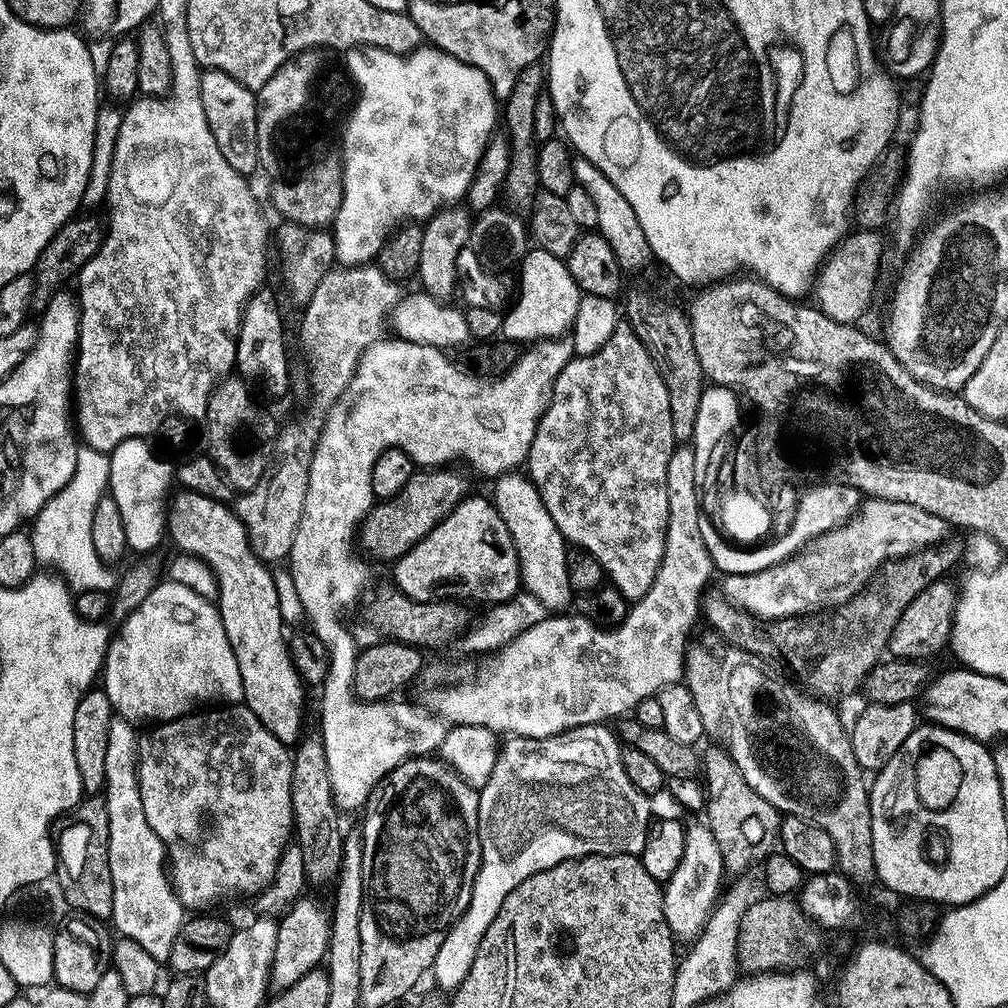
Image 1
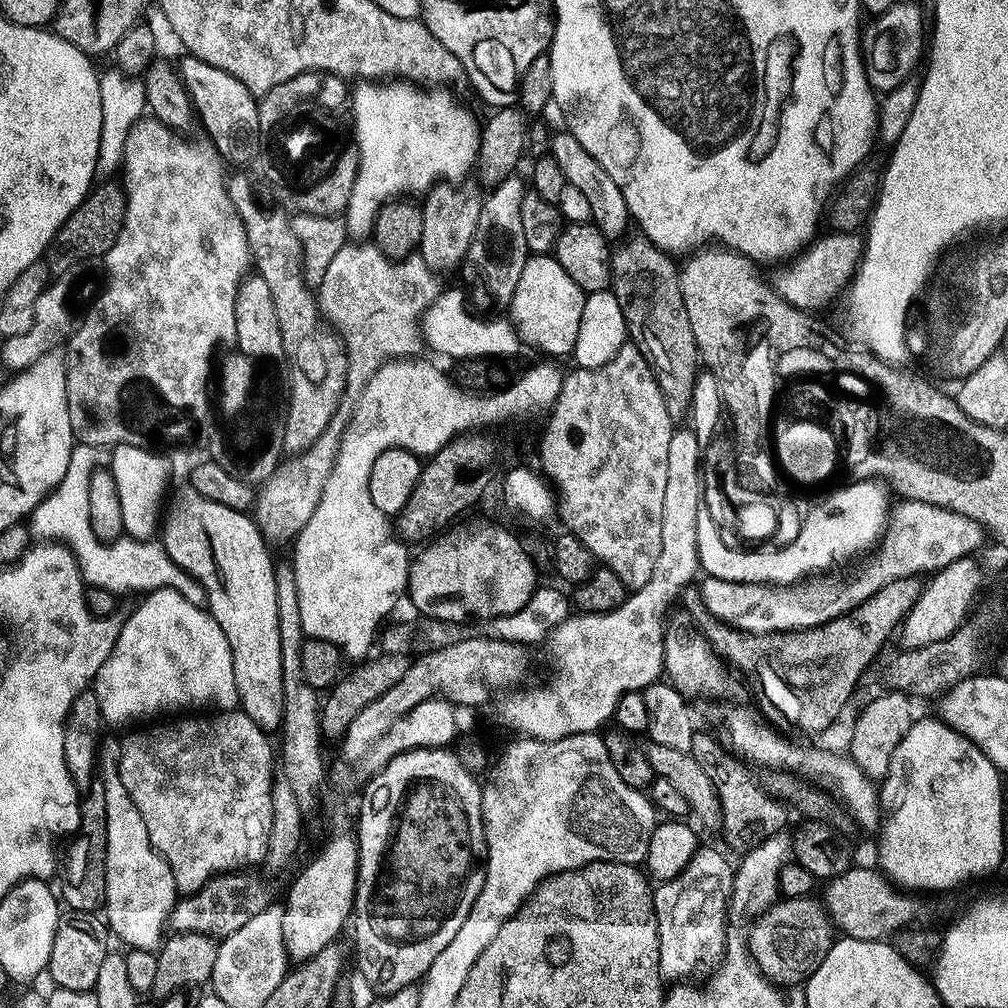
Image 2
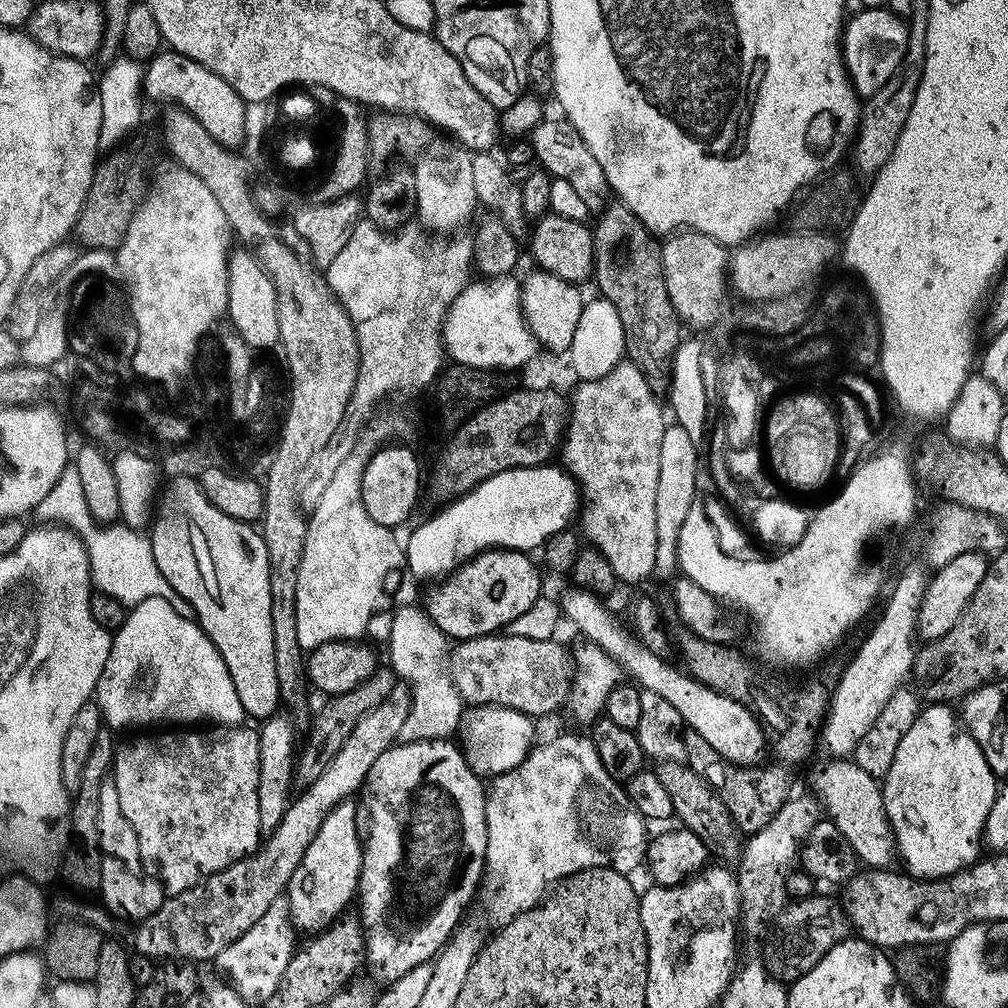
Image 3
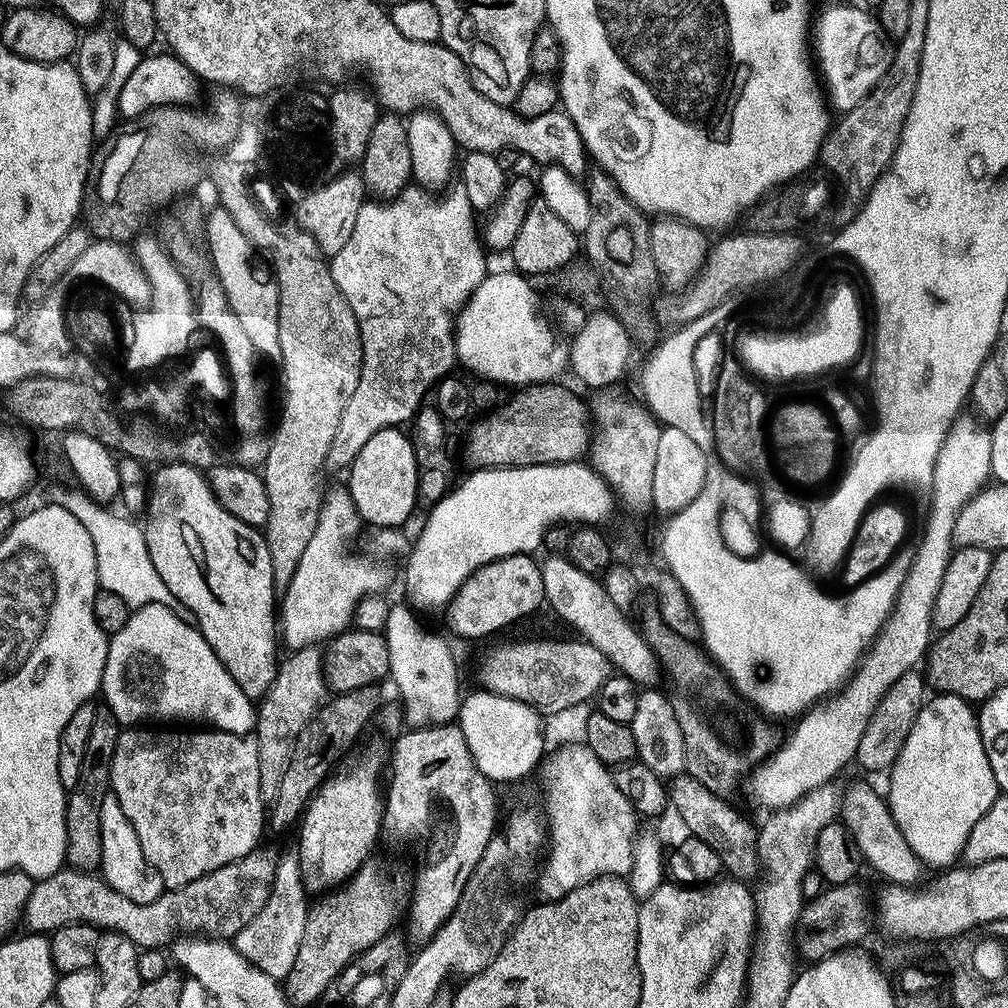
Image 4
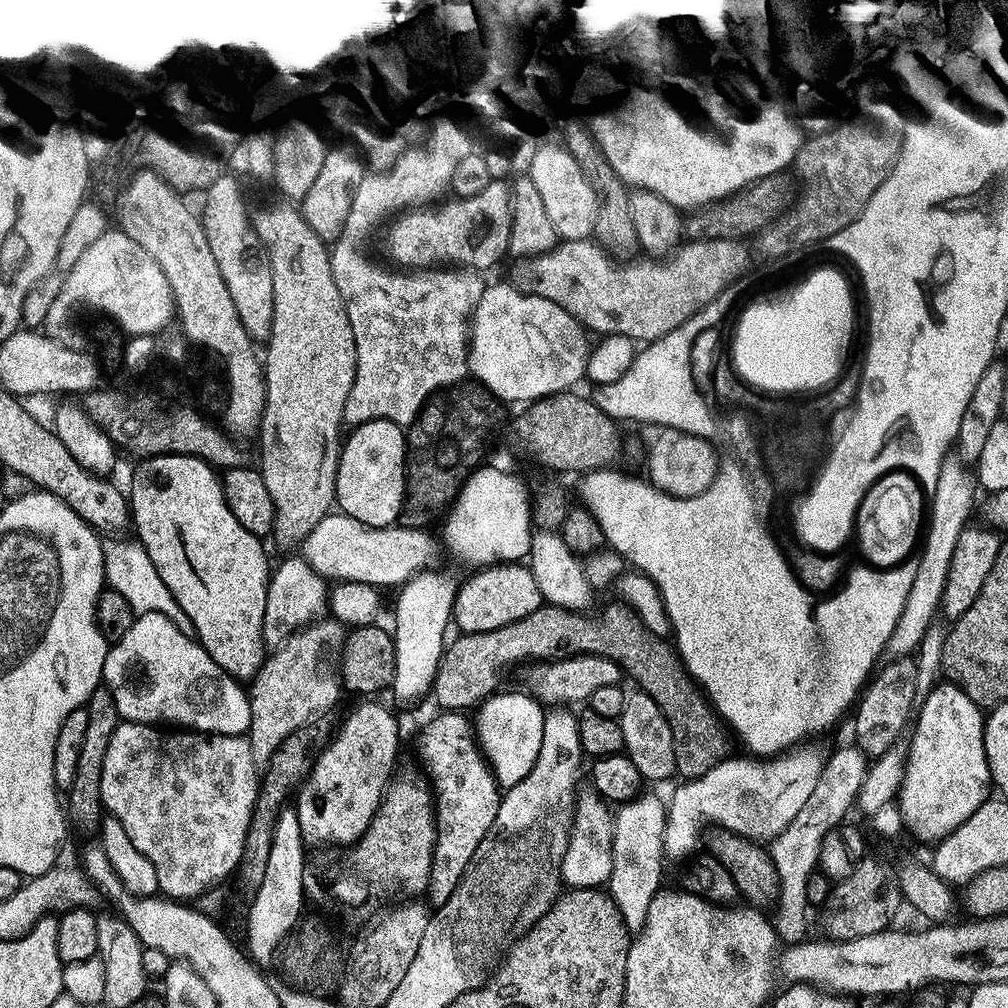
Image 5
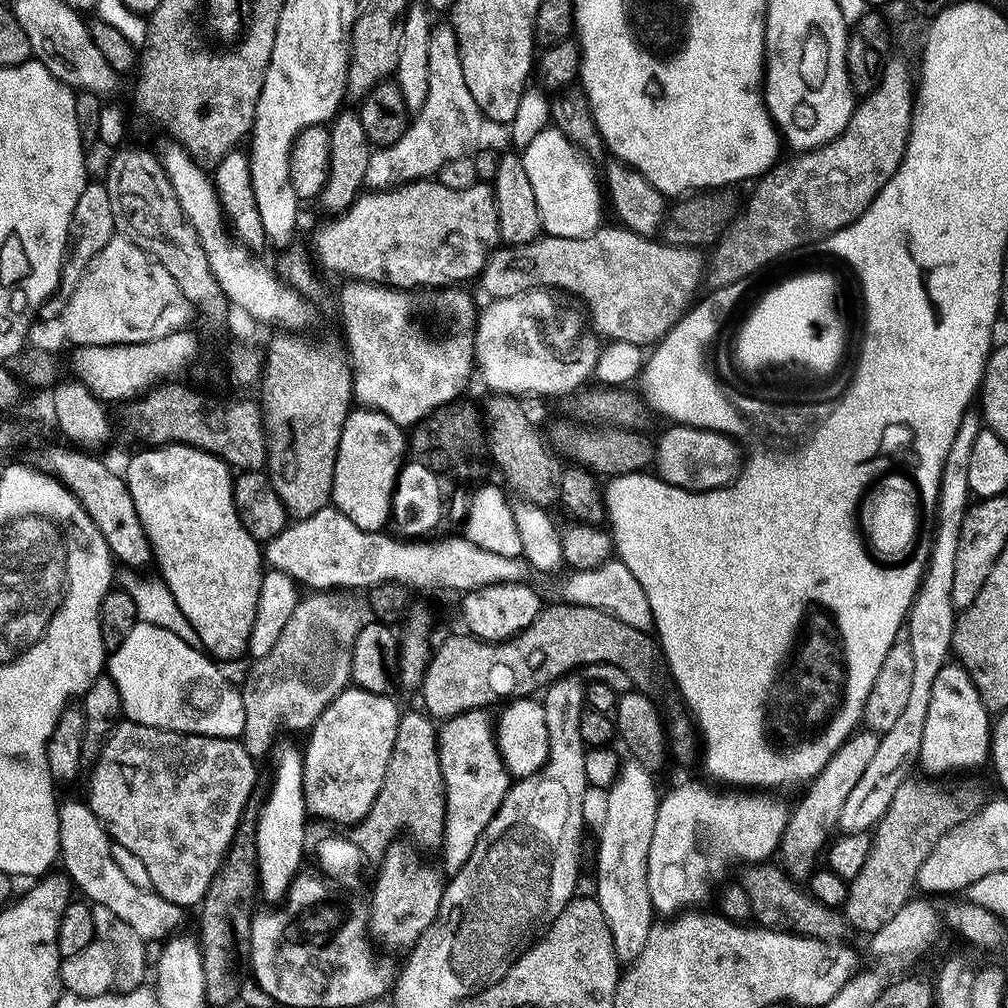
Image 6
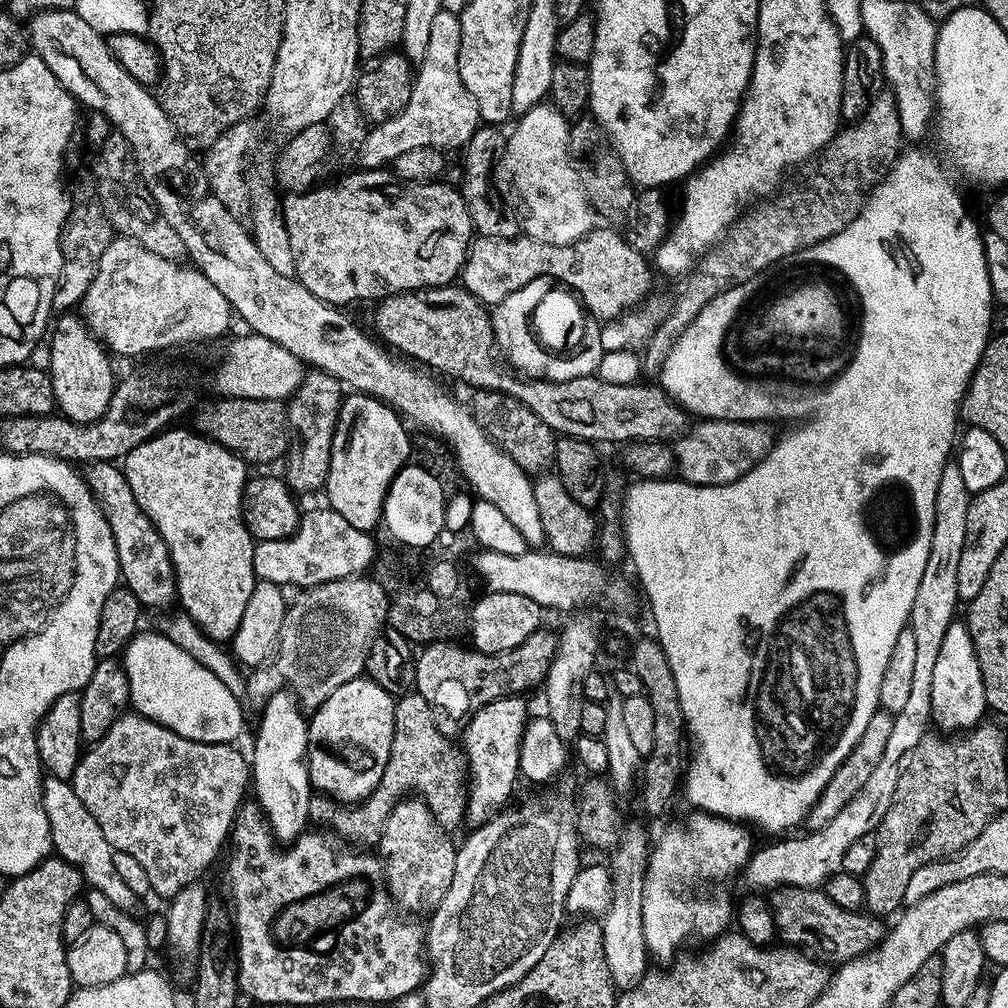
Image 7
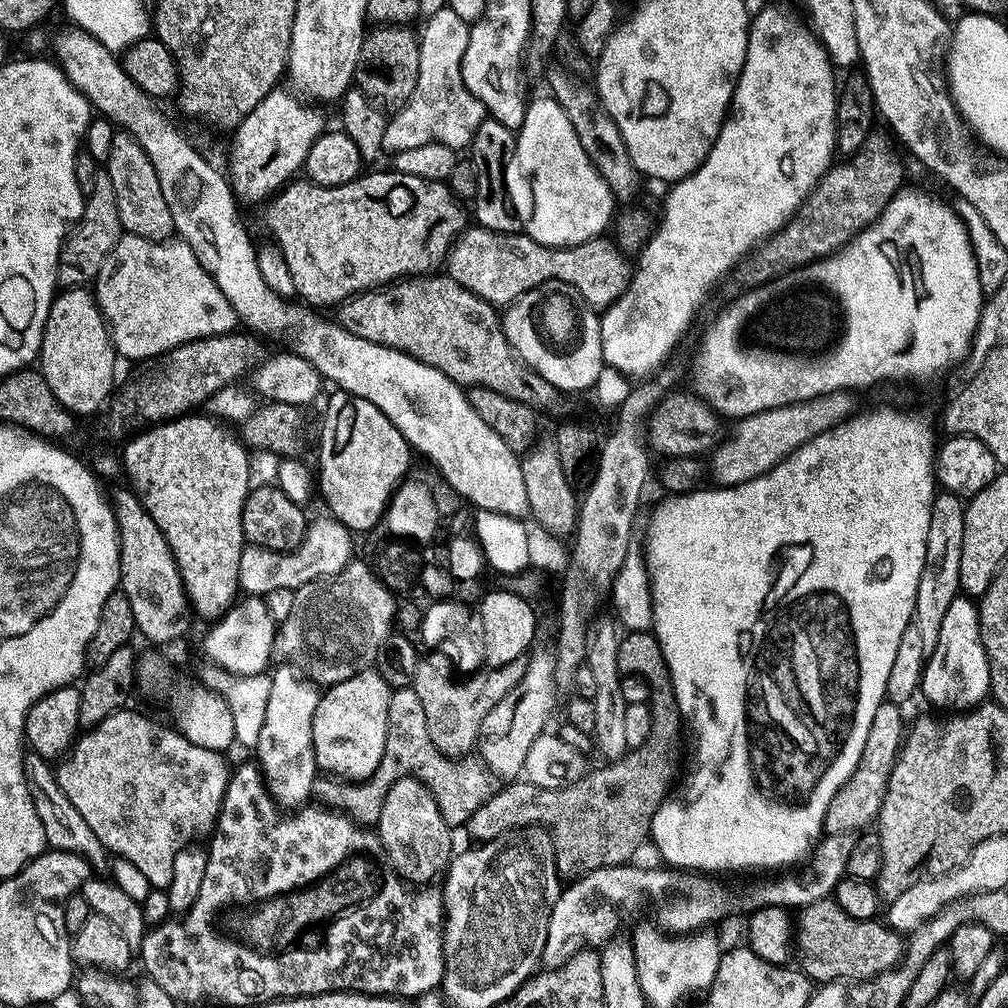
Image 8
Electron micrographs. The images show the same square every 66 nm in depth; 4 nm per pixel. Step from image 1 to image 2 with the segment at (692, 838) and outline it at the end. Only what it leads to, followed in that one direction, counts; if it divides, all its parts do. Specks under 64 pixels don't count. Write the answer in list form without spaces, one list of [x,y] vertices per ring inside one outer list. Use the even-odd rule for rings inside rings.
[[[697,847],[694,858],[675,880],[665,880],[655,885],[652,905],[656,911],[658,940],[660,942],[660,974],[668,982],[684,982],[700,967],[715,969],[724,959],[724,939],[728,933],[728,900],[732,896],[733,865],[716,848]]]

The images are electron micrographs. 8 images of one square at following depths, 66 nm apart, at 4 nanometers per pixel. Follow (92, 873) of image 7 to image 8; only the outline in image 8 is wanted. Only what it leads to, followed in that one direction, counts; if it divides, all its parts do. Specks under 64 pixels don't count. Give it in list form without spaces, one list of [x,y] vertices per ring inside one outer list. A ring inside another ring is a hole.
[[[27,753],[24,758],[24,773],[27,776],[31,800],[38,811],[38,818],[42,821],[47,847],[82,855],[87,858],[93,869],[98,870],[102,867],[105,869],[108,864],[107,849],[98,841],[98,836],[94,834],[94,830],[90,829],[82,814],[75,809],[66,794],[62,792],[62,788],[58,786],[55,771],[49,761],[44,760],[36,753]]]

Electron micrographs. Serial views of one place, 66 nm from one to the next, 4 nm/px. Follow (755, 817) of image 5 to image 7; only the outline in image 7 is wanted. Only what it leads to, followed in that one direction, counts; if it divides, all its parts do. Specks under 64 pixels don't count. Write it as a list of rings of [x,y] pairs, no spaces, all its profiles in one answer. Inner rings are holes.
[[[699,810],[691,814],[693,816],[685,828],[672,828],[657,844],[655,841],[648,857],[648,871],[644,874],[642,922],[648,954],[653,961],[671,961],[691,936],[708,942],[729,927],[728,919],[734,916],[733,905],[731,908],[724,900],[688,896],[688,892],[707,880],[724,880],[736,871],[737,875],[754,853],[752,836],[743,823]]]

